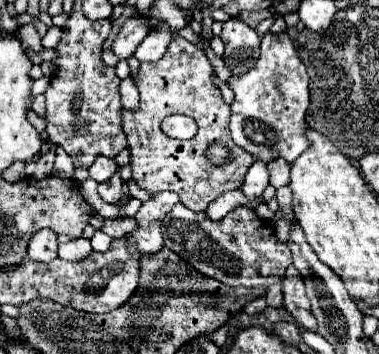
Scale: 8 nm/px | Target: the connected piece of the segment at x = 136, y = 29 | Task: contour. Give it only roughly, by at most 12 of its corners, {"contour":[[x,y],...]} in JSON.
{"contour":[[139,17],[119,29],[111,45],[117,59],[133,57],[149,29]]}

